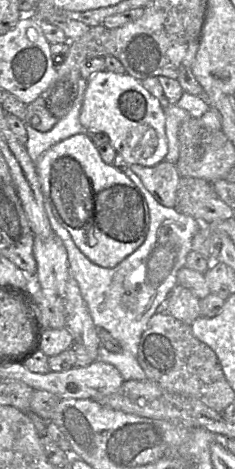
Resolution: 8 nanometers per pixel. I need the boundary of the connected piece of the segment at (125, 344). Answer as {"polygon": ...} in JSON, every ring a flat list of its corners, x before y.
{"polygon":[[128,168,124,173,145,198,150,222,144,242,113,268,104,268,91,262,77,248,69,232,59,224,45,201,44,210,51,228,66,248,70,276,79,285,94,325,107,330,122,346,120,353,113,353,101,345,98,360,116,367,124,381,145,380,147,376,137,360,141,336,149,319,161,311,161,305,165,305,169,292,177,285,177,272,184,267,186,256,191,251,192,238,202,223,175,208,161,205,132,170]]}

